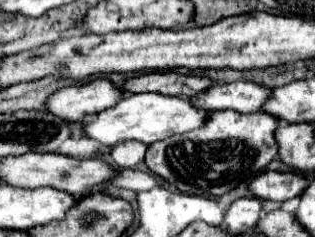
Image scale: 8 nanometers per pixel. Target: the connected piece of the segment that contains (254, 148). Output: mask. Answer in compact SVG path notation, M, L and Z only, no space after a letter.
M235 110L211 112L205 126L187 134L175 134L163 142L155 142L147 148L145 164L149 170L177 190L185 194L197 194L205 198L219 198L233 190L241 182L249 182L261 174L267 164L277 156L275 128L279 118L267 112L239 114Z

